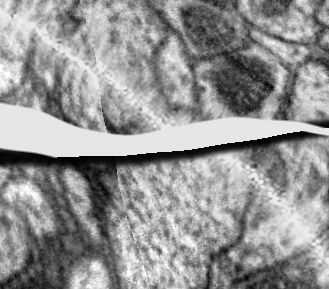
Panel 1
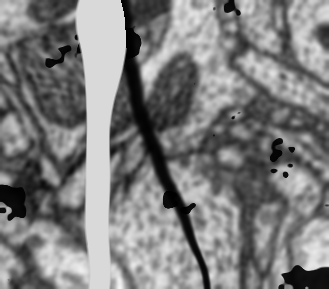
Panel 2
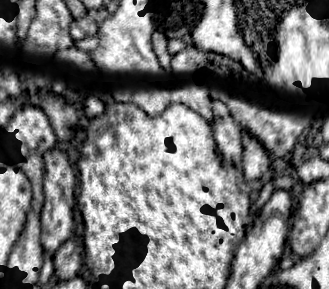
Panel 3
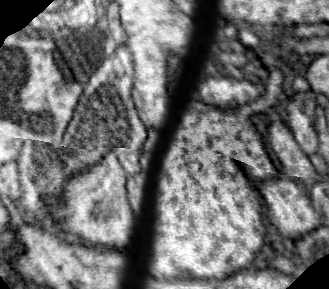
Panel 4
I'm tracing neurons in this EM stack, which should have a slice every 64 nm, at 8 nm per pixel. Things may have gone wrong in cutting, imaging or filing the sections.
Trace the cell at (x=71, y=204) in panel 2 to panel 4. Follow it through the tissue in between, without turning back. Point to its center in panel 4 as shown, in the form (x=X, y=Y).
(x=95, y=204)

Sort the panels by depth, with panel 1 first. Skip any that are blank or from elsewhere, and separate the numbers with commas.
1, 4, 2, 3

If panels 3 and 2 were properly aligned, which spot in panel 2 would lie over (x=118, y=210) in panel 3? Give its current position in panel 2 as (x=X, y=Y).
(x=212, y=245)

